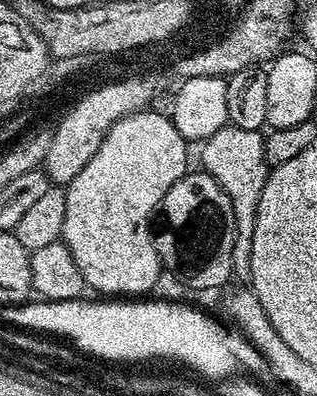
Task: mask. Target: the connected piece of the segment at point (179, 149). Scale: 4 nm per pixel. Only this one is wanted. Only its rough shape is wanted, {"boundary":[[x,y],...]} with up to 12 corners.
{"boundary":[[152,109],[119,119],[66,184],[88,288],[159,283],[151,214],[189,144]]}

